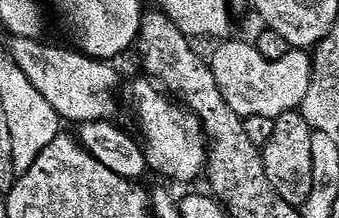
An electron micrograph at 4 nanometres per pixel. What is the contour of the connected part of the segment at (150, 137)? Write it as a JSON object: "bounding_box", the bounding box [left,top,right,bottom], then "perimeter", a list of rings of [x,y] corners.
{"bounding_box":[131,81,204,182],"perimeter":[[[142,81],[131,86],[131,110],[135,113],[135,122],[143,137],[141,151],[146,169],[151,169],[153,173],[160,174],[171,182],[191,182],[198,174],[200,177],[204,173],[204,147],[195,143],[190,128],[183,123],[184,111],[156,83]]]}

